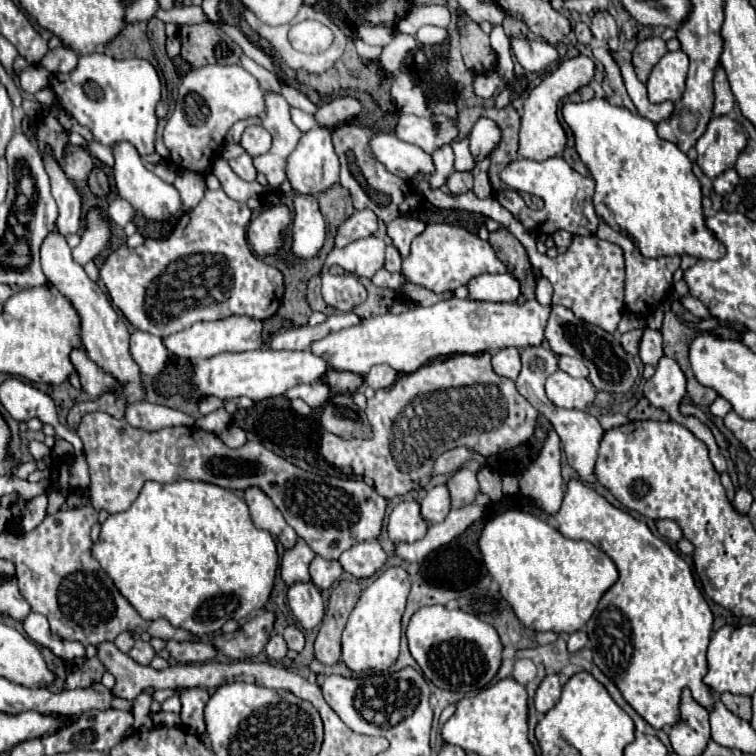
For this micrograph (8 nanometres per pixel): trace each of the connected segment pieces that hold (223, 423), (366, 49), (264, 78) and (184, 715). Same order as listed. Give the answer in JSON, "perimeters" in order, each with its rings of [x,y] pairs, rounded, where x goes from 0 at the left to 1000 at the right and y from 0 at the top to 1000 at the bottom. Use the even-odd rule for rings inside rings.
{"perimeters":[[[[291,538],[291,541],[286,541],[286,544],[275,546],[275,549],[267,549],[259,557],[259,565],[288,575],[288,573],[294,573],[302,565],[302,560],[304,560],[304,546],[296,538]]],[[[468,52],[468,60],[471,60],[471,67],[474,67],[476,78],[479,78],[479,81],[484,81],[484,83],[497,81],[497,78],[500,78],[500,73],[503,73],[503,67],[505,67],[503,62],[489,62],[489,60],[479,57],[476,52]]],[[[320,73],[320,75],[317,75],[317,86],[344,107],[344,112],[347,112],[347,118],[349,118],[349,120],[370,123],[370,112],[368,112],[365,102],[362,102],[357,94],[352,94],[349,89],[344,89],[344,86],[341,86],[341,83],[336,83],[333,78],[328,78],[325,73]]],[[[243,911],[235,917],[238,927],[241,927],[241,940],[238,940],[238,951],[241,951],[241,959],[254,967],[257,972],[267,975],[270,972],[270,935],[278,925],[275,914],[272,911]]]]}

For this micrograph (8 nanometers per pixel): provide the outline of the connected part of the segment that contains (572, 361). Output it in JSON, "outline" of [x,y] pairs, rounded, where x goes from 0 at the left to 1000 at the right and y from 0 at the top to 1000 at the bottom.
{"outline":[[[738,472],[738,485],[757,499],[778,499],[778,485],[762,472]]]}

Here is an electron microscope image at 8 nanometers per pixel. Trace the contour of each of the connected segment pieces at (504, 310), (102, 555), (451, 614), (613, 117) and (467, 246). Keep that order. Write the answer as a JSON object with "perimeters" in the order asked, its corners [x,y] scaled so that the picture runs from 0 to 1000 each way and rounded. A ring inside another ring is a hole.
{"perimeters":[[[[590,396],[579,398],[569,406],[550,403],[548,409],[537,409],[534,414],[508,414],[508,417],[492,417],[484,422],[476,422],[474,430],[450,435],[442,440],[434,440],[431,446],[413,451],[410,464],[421,472],[426,472],[437,488],[444,491],[463,491],[474,496],[484,496],[489,485],[511,480],[526,493],[548,493],[556,488],[563,478],[585,470],[601,470],[601,467],[656,467],[669,459],[706,459],[720,451],[720,433],[728,417],[725,403],[714,403],[709,396],[696,398],[693,403],[685,401],[646,401],[646,398],[622,398],[622,396]]],[[[193,636],[172,673],[151,679],[135,692],[132,710],[119,729],[188,819],[204,821],[217,816],[230,829],[246,832],[259,843],[278,843],[299,821],[317,821],[347,806],[368,753],[365,718],[354,702],[336,697],[323,660],[304,647],[267,636],[233,636],[222,642]]],[[[585,800],[553,806],[540,824],[537,843],[542,864],[556,880],[561,896],[582,911],[611,914],[616,919],[632,917],[648,906],[664,877],[664,851],[656,832],[608,806],[593,806]]],[[[783,128],[780,134],[746,136],[743,139],[746,163],[757,171],[762,187],[762,202],[770,216],[780,224],[788,239],[786,276],[788,282],[815,306],[831,311],[847,329],[852,340],[873,337],[918,337],[926,343],[952,343],[958,337],[958,324],[934,303],[929,282],[929,255],[926,239],[915,229],[915,216],[892,189],[878,187],[868,176],[868,165],[828,142],[807,139],[796,128]]],[[[566,295],[566,300],[545,319],[542,337],[532,343],[532,364],[566,385],[587,388],[619,377],[638,361],[667,361],[669,351],[656,340],[651,324],[619,308],[614,300],[590,295]]]]}

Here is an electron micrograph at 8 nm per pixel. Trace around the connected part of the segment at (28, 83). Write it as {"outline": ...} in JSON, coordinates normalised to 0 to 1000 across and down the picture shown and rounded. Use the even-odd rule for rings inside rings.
{"outline":[[[40,89],[26,97],[26,115],[37,123],[50,123],[66,112],[66,94],[58,89]]]}

